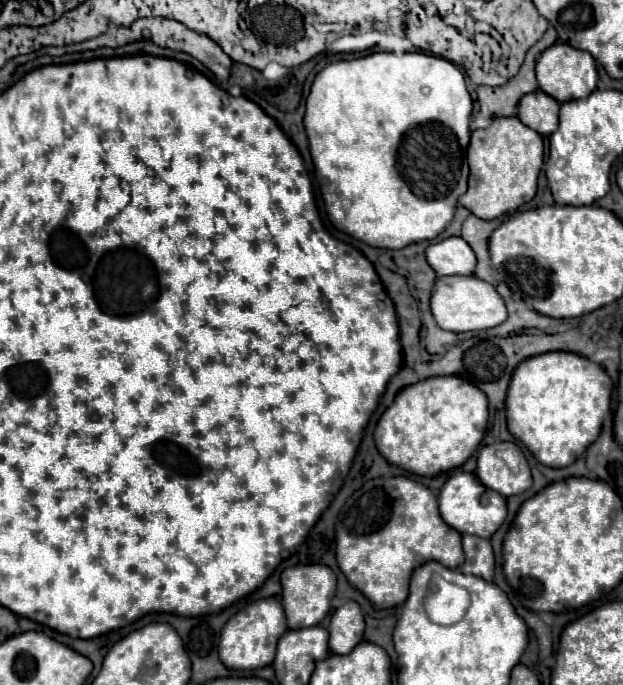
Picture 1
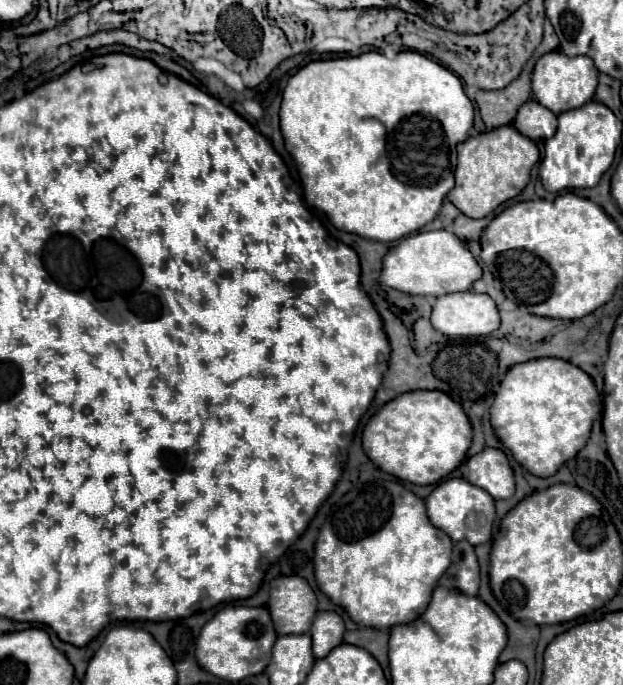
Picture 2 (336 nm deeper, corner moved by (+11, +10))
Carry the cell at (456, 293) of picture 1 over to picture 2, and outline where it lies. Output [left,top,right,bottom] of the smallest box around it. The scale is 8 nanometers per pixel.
[432,293,500,337]

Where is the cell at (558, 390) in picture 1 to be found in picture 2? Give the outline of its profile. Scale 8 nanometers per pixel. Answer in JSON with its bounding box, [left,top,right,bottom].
[490,357,600,477]

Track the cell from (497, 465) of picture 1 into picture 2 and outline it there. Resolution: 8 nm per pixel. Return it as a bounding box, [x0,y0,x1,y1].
[466,447,514,499]

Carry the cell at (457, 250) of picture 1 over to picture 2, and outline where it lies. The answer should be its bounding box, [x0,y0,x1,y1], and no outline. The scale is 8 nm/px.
[378,231,482,297]

